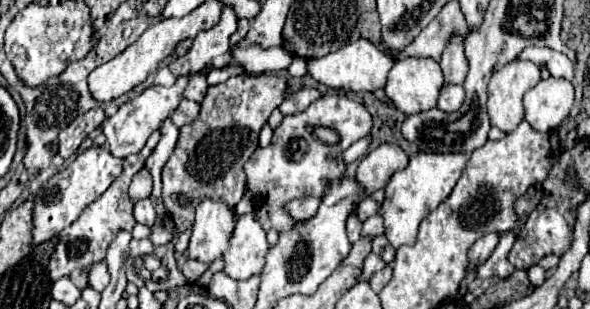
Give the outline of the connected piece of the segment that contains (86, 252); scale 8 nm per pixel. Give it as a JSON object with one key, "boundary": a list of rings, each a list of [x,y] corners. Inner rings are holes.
{"boundary":[[[155,130],[147,144],[143,146],[143,150],[139,150],[137,154],[131,154],[127,156],[125,160],[125,170],[119,178],[113,180],[113,184],[93,202],[89,204],[81,216],[69,226],[65,228],[61,234],[59,234],[59,242],[55,246],[55,252],[51,254],[51,262],[49,262],[49,272],[51,272],[51,280],[59,280],[63,276],[67,276],[77,288],[85,290],[89,286],[89,278],[87,278],[87,272],[89,272],[89,266],[95,264],[95,262],[101,262],[105,258],[105,252],[107,252],[107,246],[111,244],[111,240],[117,236],[117,232],[121,230],[127,230],[131,232],[133,226],[135,226],[135,218],[133,218],[133,204],[129,200],[129,194],[127,194],[127,188],[131,184],[131,178],[145,166],[145,160],[149,158],[149,154],[155,150],[157,142],[161,138],[161,132]]]}

